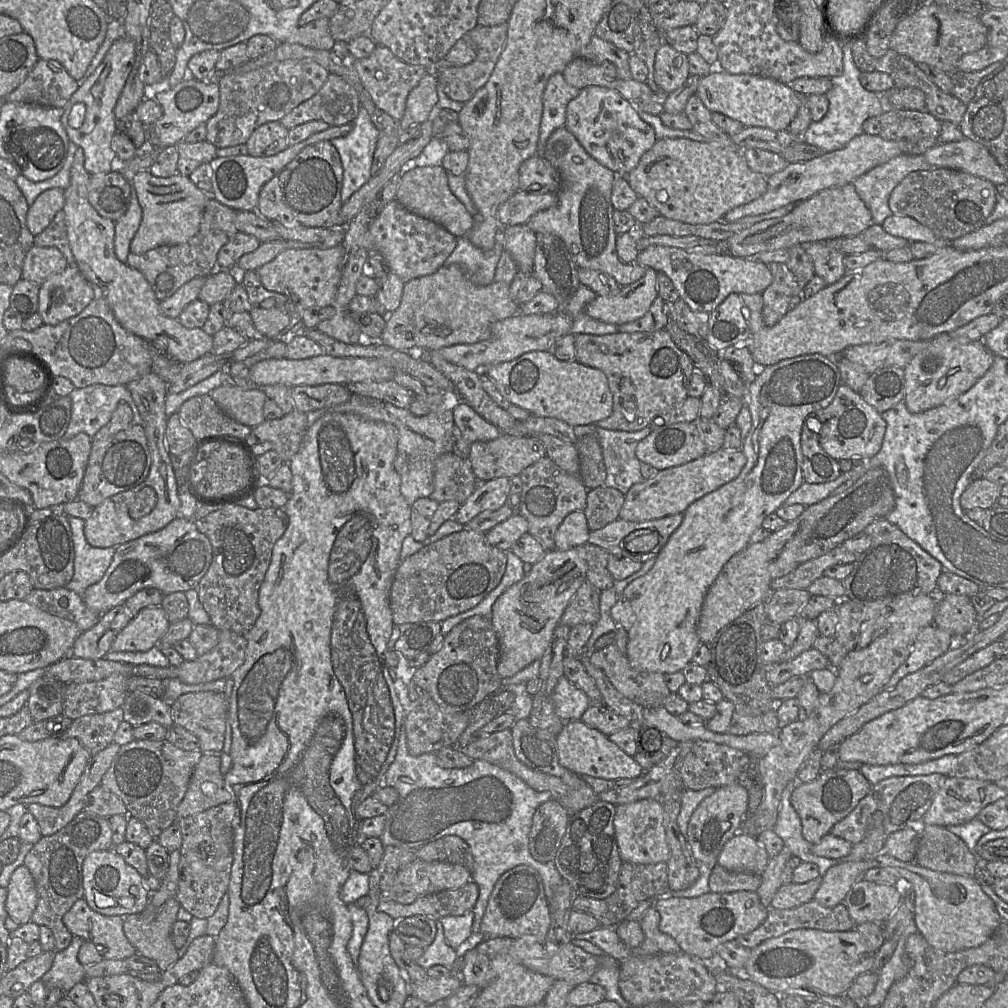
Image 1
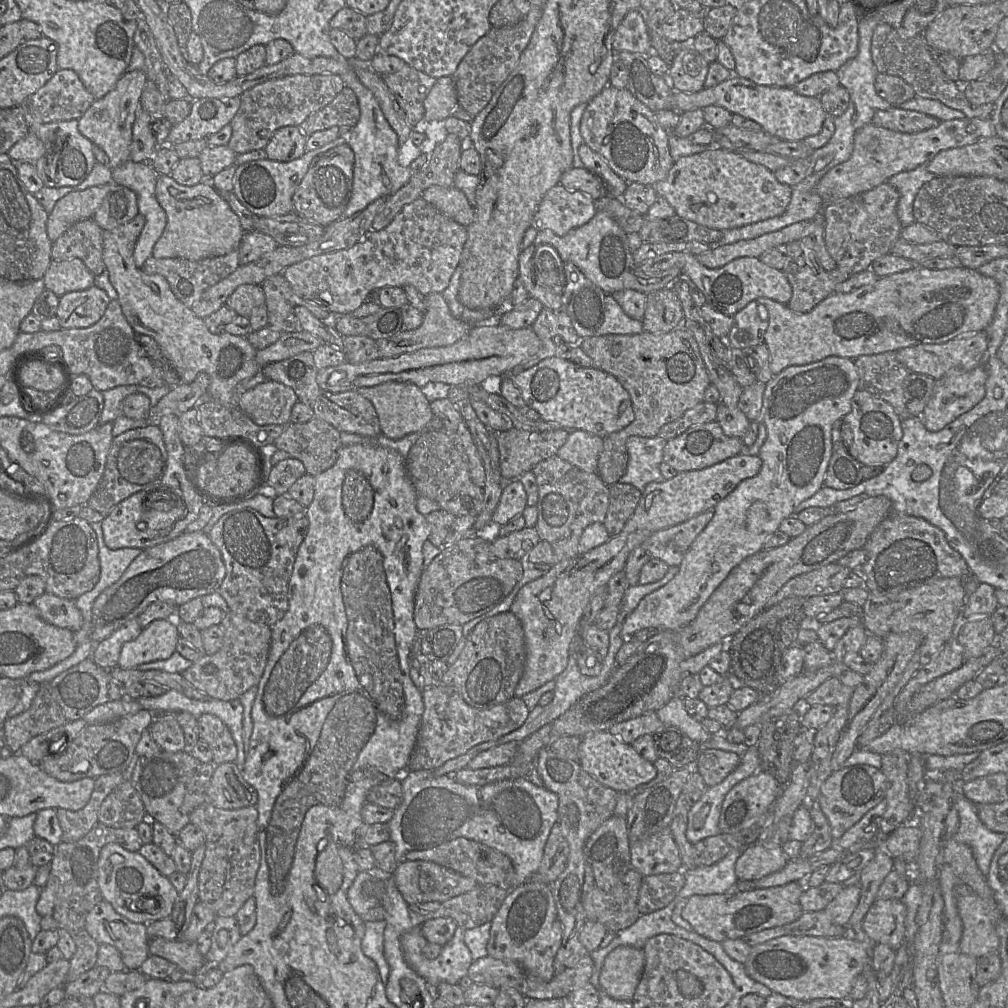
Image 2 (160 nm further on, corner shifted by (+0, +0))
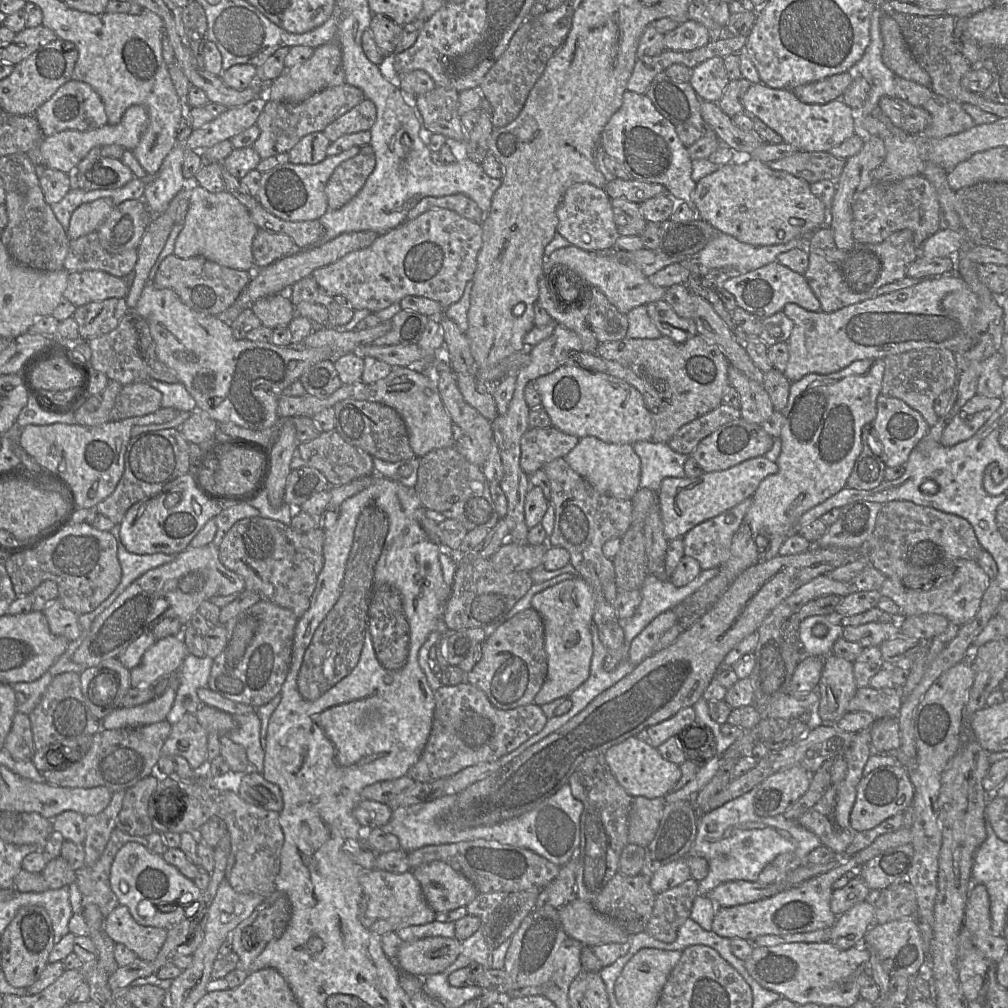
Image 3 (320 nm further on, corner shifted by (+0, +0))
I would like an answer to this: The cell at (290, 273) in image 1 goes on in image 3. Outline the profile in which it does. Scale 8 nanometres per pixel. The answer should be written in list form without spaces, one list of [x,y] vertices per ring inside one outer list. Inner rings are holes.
[[[448,209],[430,210],[406,221],[396,229],[378,235],[367,248],[351,252],[327,266],[316,269],[311,277],[328,294],[334,296],[339,304],[354,310],[368,309],[376,313],[398,304],[406,296],[429,298],[448,307],[462,298],[467,283],[472,280],[481,246],[480,224]]]

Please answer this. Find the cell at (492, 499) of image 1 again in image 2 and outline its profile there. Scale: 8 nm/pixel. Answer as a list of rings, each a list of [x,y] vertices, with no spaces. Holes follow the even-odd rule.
[[[518,479],[507,481],[492,521],[504,525],[515,516],[521,515],[527,506],[527,496],[522,483]]]

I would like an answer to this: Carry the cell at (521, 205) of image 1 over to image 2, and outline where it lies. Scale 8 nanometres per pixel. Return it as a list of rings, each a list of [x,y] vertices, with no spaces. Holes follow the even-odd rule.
[[[557,184],[550,188],[533,216],[531,227],[551,230],[558,236],[586,224],[595,215],[596,202],[580,191],[569,191]]]

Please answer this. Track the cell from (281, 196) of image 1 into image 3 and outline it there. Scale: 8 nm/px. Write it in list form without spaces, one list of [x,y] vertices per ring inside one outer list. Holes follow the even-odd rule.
[[[365,145],[360,149],[355,157],[342,162],[328,180],[325,187],[328,210],[337,210],[348,204],[373,172],[376,157],[372,147]]]

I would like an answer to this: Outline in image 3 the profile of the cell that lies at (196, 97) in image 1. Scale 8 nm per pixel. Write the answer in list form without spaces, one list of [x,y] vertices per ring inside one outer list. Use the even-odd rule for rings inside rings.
[[[263,96],[242,106],[227,108],[213,121],[192,131],[185,141],[188,150],[206,149],[219,142],[230,140],[256,124],[267,101]]]

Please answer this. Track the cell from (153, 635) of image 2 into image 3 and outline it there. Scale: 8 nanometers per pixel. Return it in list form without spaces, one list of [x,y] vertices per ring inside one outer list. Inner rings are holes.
[[[180,636],[158,639],[143,654],[139,665],[130,670],[131,686],[154,686],[164,678],[175,677],[188,654]]]

